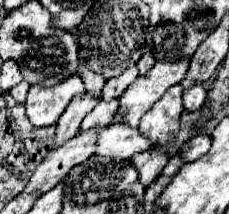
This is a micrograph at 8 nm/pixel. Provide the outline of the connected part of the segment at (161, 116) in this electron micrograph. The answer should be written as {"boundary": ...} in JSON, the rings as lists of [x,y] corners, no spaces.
{"boundary":[[[174,85],[156,101],[156,105],[140,119],[140,131],[150,137],[156,147],[162,147],[166,141],[174,139],[180,129],[180,115],[184,113],[182,107],[182,87]]]}

